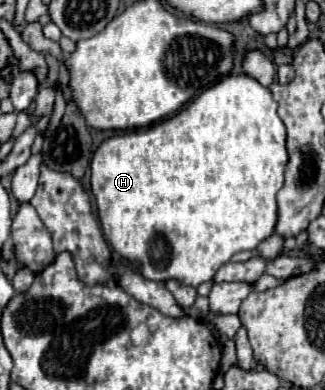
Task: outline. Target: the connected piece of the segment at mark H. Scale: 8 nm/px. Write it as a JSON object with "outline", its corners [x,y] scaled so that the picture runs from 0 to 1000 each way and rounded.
{"outline":[[[742,187],[742,192],[705,192],[668,218],[625,233],[588,269],[563,274],[532,300],[465,321],[458,331],[403,336],[378,346],[354,346],[323,356],[280,408],[280,495],[292,500],[298,536],[305,536],[305,567],[317,582],[317,603],[378,664],[409,674],[428,700],[458,721],[508,721],[508,715],[545,715],[551,726],[606,736],[631,721],[649,721],[655,705],[680,679],[692,679],[723,649],[735,644],[778,644],[809,613],[840,603],[846,572],[852,572],[852,515],[846,495],[871,474],[871,444],[883,423],[883,382],[877,382],[877,321],[852,295],[852,264],[840,259],[822,223],[791,213],[791,203]]]}

